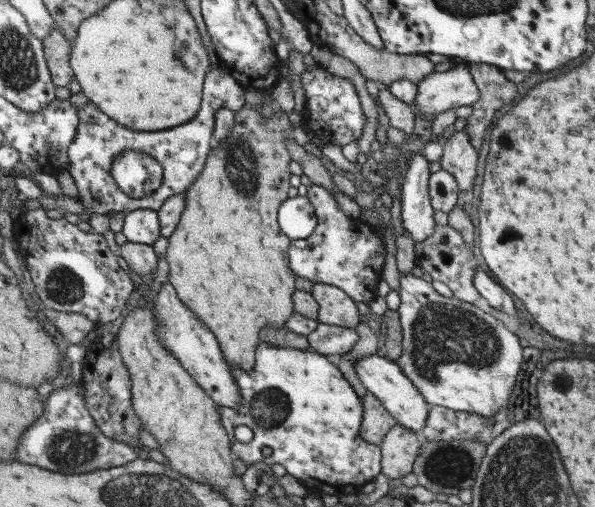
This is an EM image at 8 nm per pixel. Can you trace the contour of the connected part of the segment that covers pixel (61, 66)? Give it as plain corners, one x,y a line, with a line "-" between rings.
57,25
50,35
43,39
43,44
55,84
60,87
68,85
75,77
74,70
70,66
72,44

